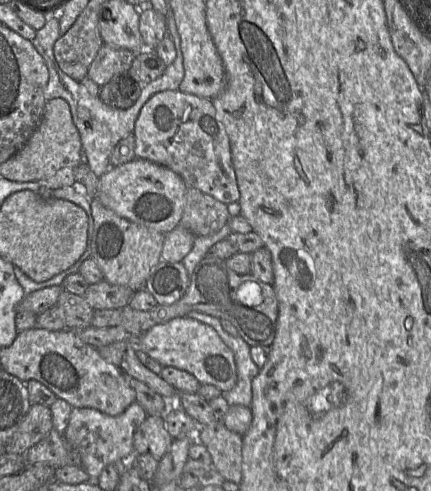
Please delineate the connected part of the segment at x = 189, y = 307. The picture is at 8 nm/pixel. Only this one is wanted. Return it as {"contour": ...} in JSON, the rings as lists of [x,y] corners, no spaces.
{"contour":[[[207,254],[196,265],[191,274],[190,285],[183,297],[173,304],[162,305],[157,304],[150,310],[135,310],[129,305],[122,308],[122,321],[120,325],[132,335],[134,339],[138,339],[143,333],[152,326],[167,322],[176,317],[186,316],[191,311],[198,311],[216,317],[225,319],[232,323],[242,339],[250,346],[270,346],[274,340],[278,319],[278,301],[273,285],[264,283],[252,274],[240,275],[230,269],[226,261]]]}

